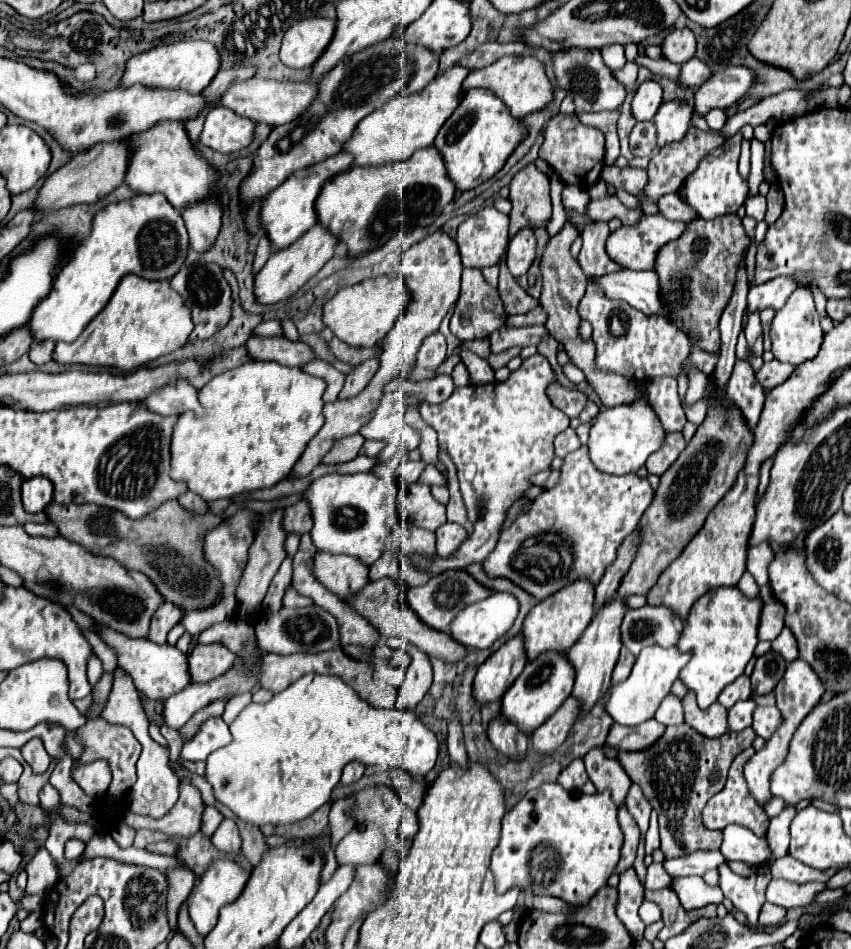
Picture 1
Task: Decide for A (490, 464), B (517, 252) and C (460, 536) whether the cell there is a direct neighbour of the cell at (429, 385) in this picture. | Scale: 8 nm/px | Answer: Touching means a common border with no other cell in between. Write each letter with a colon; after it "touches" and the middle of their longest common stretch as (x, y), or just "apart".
A: touches (441, 401)
B: apart
C: apart

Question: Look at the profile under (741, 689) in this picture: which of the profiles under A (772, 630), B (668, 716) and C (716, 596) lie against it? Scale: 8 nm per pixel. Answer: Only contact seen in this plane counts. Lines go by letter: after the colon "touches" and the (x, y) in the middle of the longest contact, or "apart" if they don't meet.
A: apart
B: apart
C: touches (728, 684)

